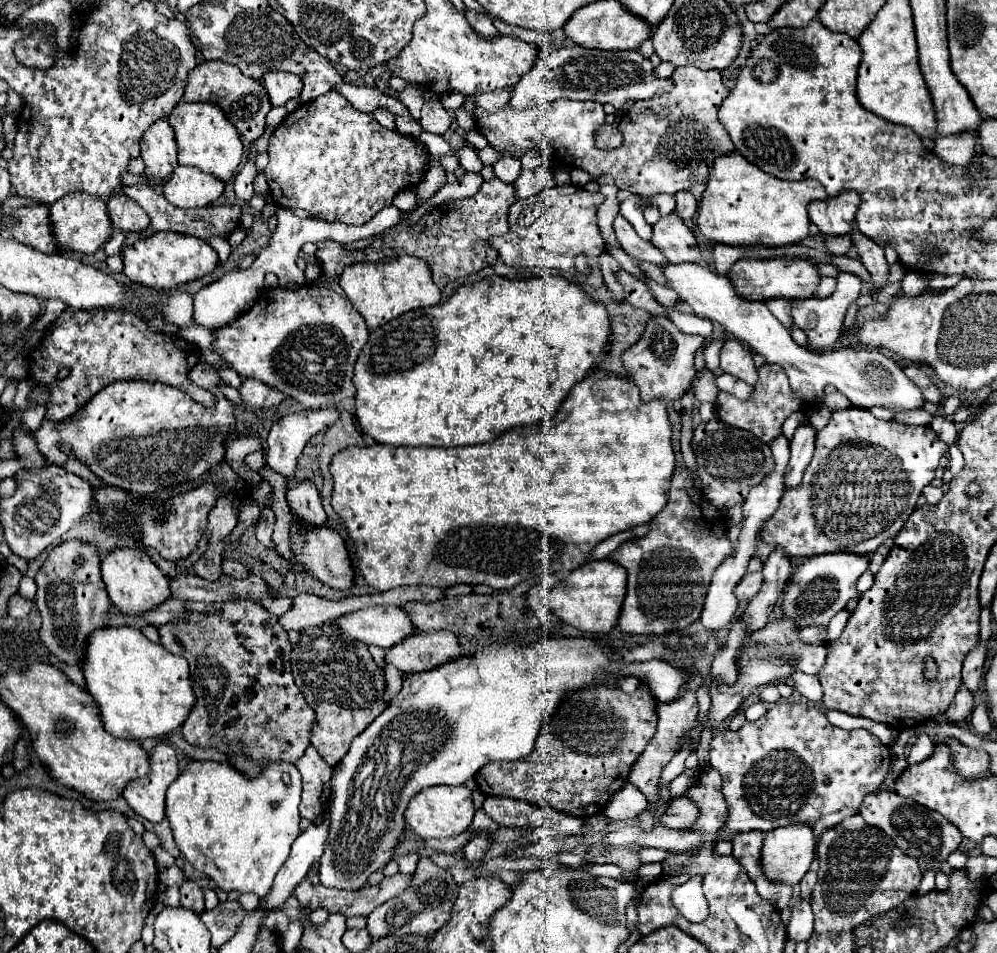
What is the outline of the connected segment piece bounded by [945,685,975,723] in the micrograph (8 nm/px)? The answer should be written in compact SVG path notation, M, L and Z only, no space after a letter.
M961 685L955 699L953 699L953 703L951 703L951 707L945 711L945 717L951 723L959 723L959 721L963 721L971 715L973 705L975 705L973 703L973 693L969 693L969 689L965 685Z

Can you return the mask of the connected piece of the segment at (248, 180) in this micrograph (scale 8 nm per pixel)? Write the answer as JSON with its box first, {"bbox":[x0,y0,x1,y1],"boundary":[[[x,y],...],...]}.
{"bbox":[233,157,257,203],"boundary":[[[249,157],[249,161],[243,165],[243,169],[239,171],[239,175],[235,177],[233,185],[235,185],[235,195],[237,199],[249,203],[253,197],[253,179],[257,175],[257,165],[255,165],[255,157]]]}

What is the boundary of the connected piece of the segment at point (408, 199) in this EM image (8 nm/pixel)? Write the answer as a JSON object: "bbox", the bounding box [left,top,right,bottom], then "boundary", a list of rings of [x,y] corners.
{"bbox":[392,191,416,211],"boundary":[[[402,191],[393,200],[392,204],[400,211],[409,211],[416,207],[416,194],[412,191]]]}

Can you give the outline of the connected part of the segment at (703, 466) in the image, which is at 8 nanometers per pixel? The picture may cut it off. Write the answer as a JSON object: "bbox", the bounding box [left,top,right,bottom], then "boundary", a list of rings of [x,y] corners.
{"bbox":[693,417,773,511],"boundary":[[[717,417],[711,421],[699,423],[693,435],[693,451],[697,455],[697,473],[703,483],[703,495],[717,507],[719,511],[731,509],[737,503],[743,503],[747,493],[761,483],[769,471],[773,471],[773,455],[771,447],[757,439],[753,433],[731,427]]]}

